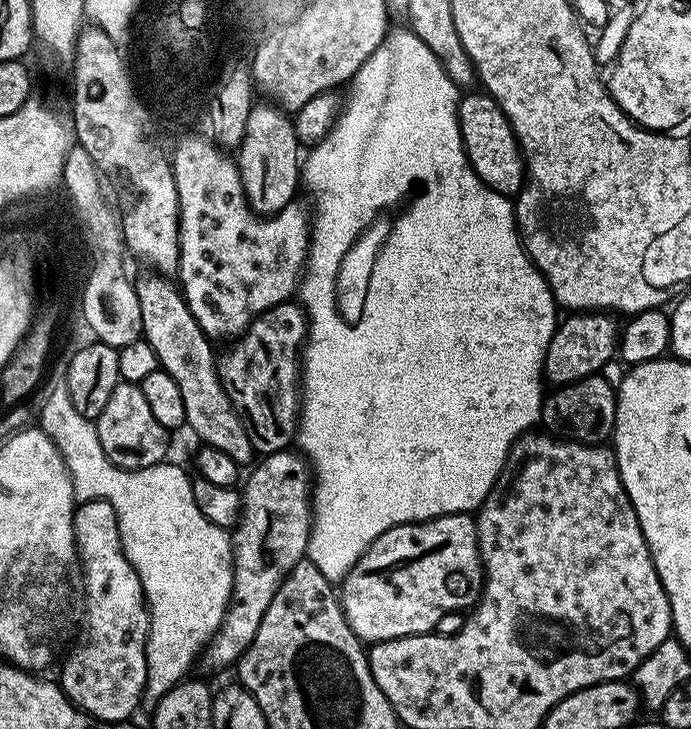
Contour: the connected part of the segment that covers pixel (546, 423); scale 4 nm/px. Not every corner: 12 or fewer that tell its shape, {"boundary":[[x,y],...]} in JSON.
{"boundary":[[598,374],[543,397],[542,424],[603,445],[616,431],[616,389]]}

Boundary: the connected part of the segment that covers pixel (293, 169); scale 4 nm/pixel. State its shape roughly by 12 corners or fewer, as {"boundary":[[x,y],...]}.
{"boundary":[[272,102],[246,118],[238,149],[244,193],[258,216],[297,199],[302,145]]}

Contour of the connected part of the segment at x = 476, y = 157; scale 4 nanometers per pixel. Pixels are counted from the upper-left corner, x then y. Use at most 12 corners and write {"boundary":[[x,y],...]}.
{"boundary":[[483,90],[461,95],[468,161],[498,194],[519,196],[524,153]]}

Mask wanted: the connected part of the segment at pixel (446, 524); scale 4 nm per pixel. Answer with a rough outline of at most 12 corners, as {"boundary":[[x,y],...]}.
{"boundary":[[466,512],[386,530],[338,588],[369,645],[471,609]]}

